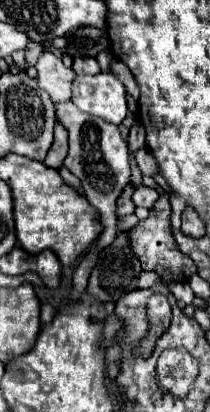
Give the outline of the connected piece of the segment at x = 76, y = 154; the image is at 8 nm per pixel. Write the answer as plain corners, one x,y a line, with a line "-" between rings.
73,102
71,104
61,104
61,108
57,108
57,118
69,132
69,154
67,154
63,164
71,170
71,174
75,174
81,180
87,200
101,214
103,232
99,236
97,248
103,250
117,236
115,202
117,202
119,194
123,192
123,188
131,180
131,164
129,164
127,142
123,140
119,128
115,124
105,122
105,120
101,120
97,116
87,114
87,112
81,112

